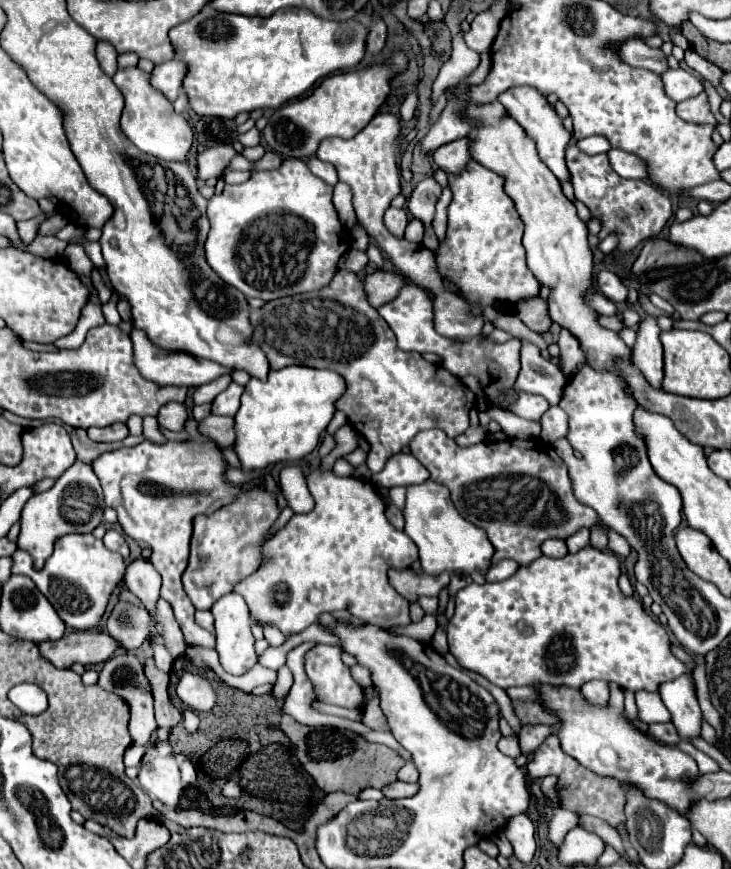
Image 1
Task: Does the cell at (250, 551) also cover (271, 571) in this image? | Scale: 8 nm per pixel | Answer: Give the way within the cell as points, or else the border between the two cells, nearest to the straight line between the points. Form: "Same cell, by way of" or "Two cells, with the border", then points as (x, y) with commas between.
Two cells, with the border (233, 591), (237, 581), (247, 578), (256, 570), (259, 570), (262, 564), (265, 564), (267, 558), (265, 557), (264, 550), (269, 540)

